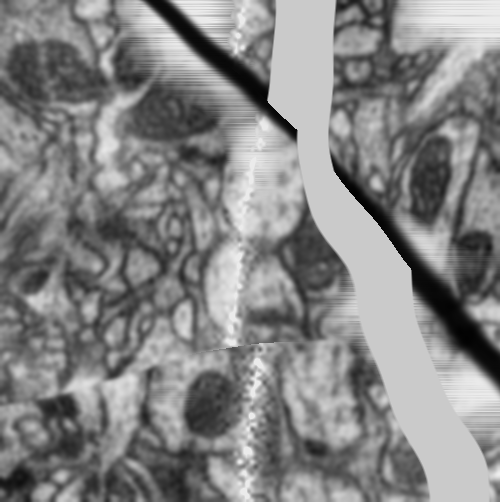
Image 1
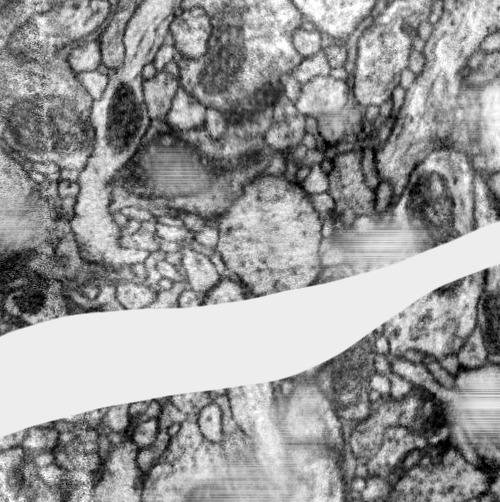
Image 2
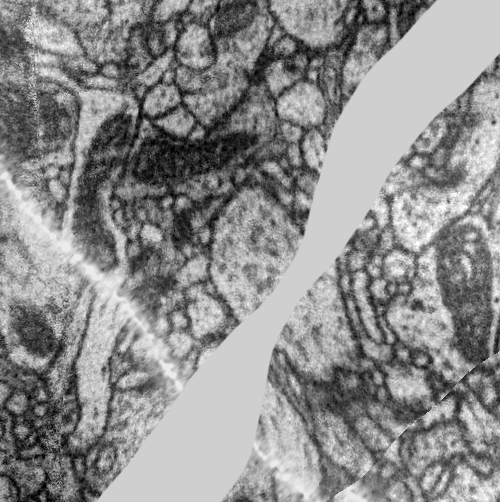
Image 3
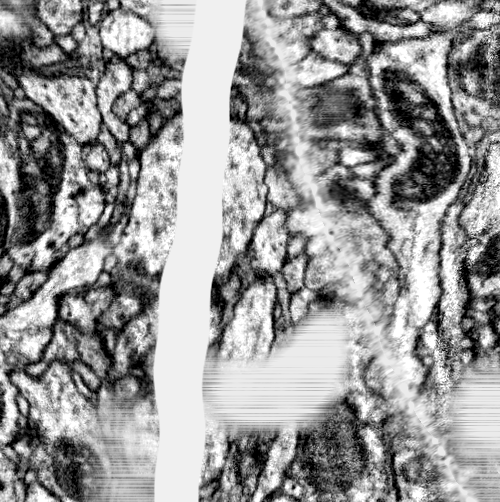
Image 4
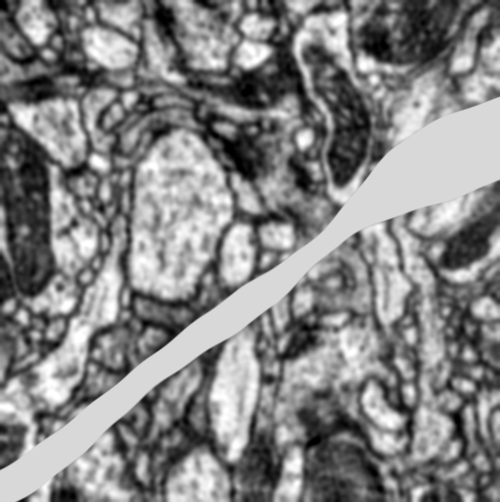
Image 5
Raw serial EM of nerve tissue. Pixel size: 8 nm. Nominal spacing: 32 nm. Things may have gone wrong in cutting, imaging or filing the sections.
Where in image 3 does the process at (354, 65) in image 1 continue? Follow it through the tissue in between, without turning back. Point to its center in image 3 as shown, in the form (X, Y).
(312, 145)

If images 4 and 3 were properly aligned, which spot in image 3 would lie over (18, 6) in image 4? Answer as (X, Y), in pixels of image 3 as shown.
(468, 127)

